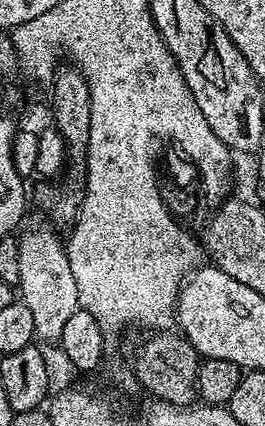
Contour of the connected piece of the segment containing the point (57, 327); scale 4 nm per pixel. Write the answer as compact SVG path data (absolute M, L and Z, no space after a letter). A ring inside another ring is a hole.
M31 221L21 228L17 238L20 245L18 293L35 319L37 338L43 339L43 344L57 344L62 338L65 324L80 309L76 277L72 274L61 237L59 239L55 231L44 222Z

